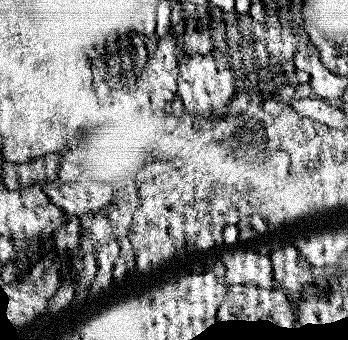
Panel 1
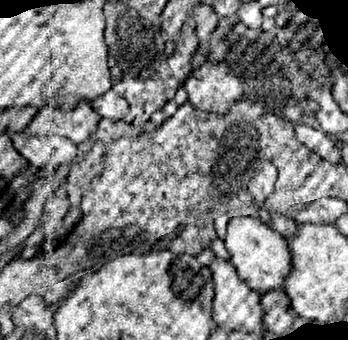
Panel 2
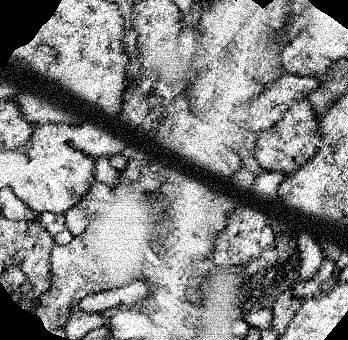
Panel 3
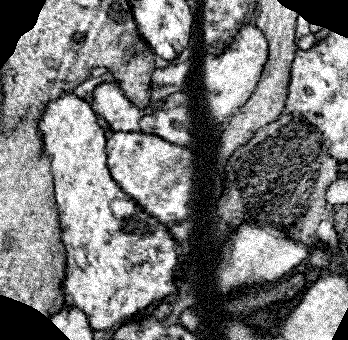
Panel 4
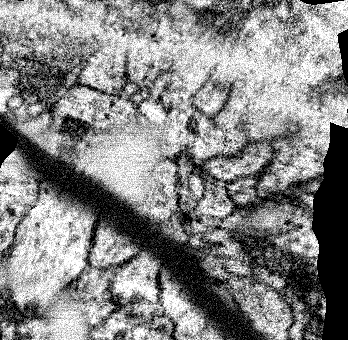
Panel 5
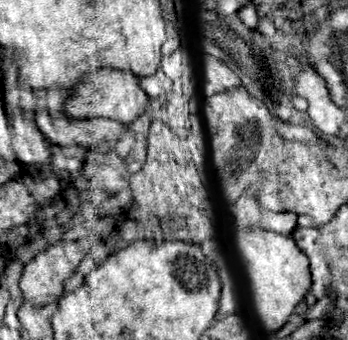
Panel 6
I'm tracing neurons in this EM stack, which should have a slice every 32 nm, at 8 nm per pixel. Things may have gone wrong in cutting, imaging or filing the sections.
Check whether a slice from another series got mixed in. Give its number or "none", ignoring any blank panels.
4

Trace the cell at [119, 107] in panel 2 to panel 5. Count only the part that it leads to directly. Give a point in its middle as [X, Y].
[210, 102]

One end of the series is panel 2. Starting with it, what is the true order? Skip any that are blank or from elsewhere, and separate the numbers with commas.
2, 1, 3, 6, 5

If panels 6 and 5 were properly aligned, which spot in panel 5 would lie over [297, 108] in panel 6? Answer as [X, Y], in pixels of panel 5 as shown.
[17, 105]

